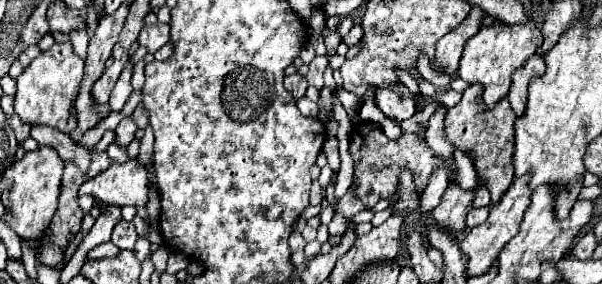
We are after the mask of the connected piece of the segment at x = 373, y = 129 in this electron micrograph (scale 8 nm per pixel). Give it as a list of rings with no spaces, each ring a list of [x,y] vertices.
[[[360,122],[356,126],[351,135],[349,153],[354,160],[354,178],[350,190],[364,202],[364,206],[374,206],[380,198],[388,198],[390,202],[394,202],[394,188],[398,184],[396,176],[402,164],[410,166],[414,176],[422,176],[424,188],[428,184],[430,172],[442,164],[442,160],[434,156],[434,152],[426,146],[424,140],[416,140],[414,134],[404,134],[398,140],[390,140],[384,134],[382,126],[374,122]]]

